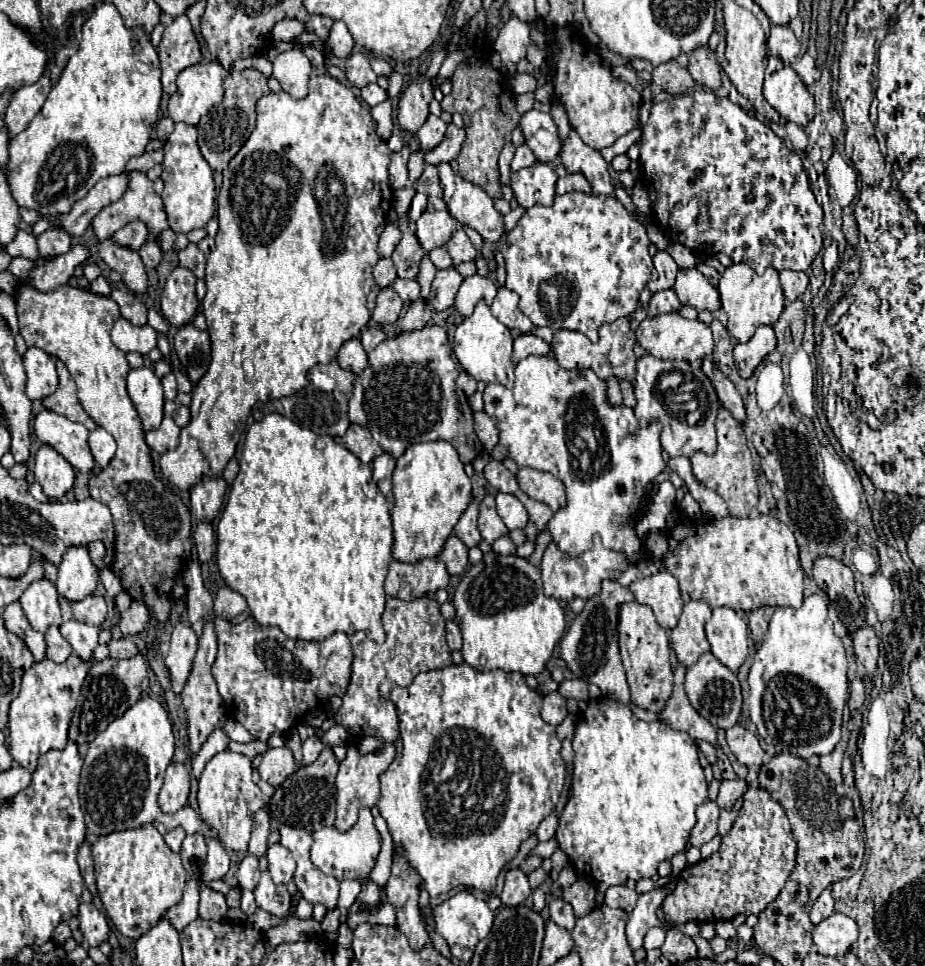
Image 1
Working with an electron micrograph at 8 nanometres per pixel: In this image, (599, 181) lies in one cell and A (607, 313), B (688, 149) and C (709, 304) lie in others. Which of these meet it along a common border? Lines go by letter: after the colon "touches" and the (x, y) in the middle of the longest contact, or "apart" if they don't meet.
A: touches (603, 194)
B: apart
C: apart

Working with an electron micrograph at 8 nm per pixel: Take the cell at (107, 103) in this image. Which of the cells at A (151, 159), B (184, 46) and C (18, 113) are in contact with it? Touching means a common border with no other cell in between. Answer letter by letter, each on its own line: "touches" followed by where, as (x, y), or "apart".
A: touches (132, 157)
B: touches (160, 68)
C: touches (34, 115)

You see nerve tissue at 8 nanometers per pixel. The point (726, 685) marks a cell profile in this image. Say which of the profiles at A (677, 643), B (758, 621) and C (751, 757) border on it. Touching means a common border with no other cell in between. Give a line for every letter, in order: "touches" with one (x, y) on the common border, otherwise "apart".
A: touches (699, 658)
B: apart
C: touches (733, 725)

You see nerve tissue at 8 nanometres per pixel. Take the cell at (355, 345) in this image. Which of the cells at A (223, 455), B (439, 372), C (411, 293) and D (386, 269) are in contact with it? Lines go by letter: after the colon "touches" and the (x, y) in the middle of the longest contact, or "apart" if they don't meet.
A: touches (344, 343)
B: touches (366, 365)
C: apart
D: apart

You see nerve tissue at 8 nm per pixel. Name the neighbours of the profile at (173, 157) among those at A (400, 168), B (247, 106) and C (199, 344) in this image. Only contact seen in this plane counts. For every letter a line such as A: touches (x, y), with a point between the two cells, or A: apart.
A: apart
B: touches (200, 151)
C: apart

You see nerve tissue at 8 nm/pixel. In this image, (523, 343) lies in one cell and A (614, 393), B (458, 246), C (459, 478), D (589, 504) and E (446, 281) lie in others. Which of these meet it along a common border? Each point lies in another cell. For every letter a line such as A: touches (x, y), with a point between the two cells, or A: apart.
A: apart
B: apart
C: apart
D: touches (530, 355)
E: apart

